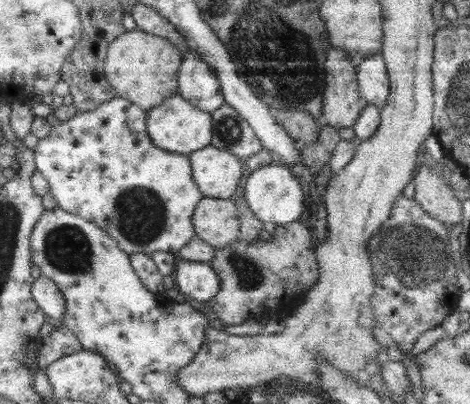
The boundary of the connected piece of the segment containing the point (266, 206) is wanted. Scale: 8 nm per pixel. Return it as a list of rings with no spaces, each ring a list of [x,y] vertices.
[[[272,163],[248,173],[244,191],[245,200],[263,222],[272,222],[275,225],[289,224],[299,221],[307,209],[308,197],[301,182],[291,174],[289,168],[279,164]]]

